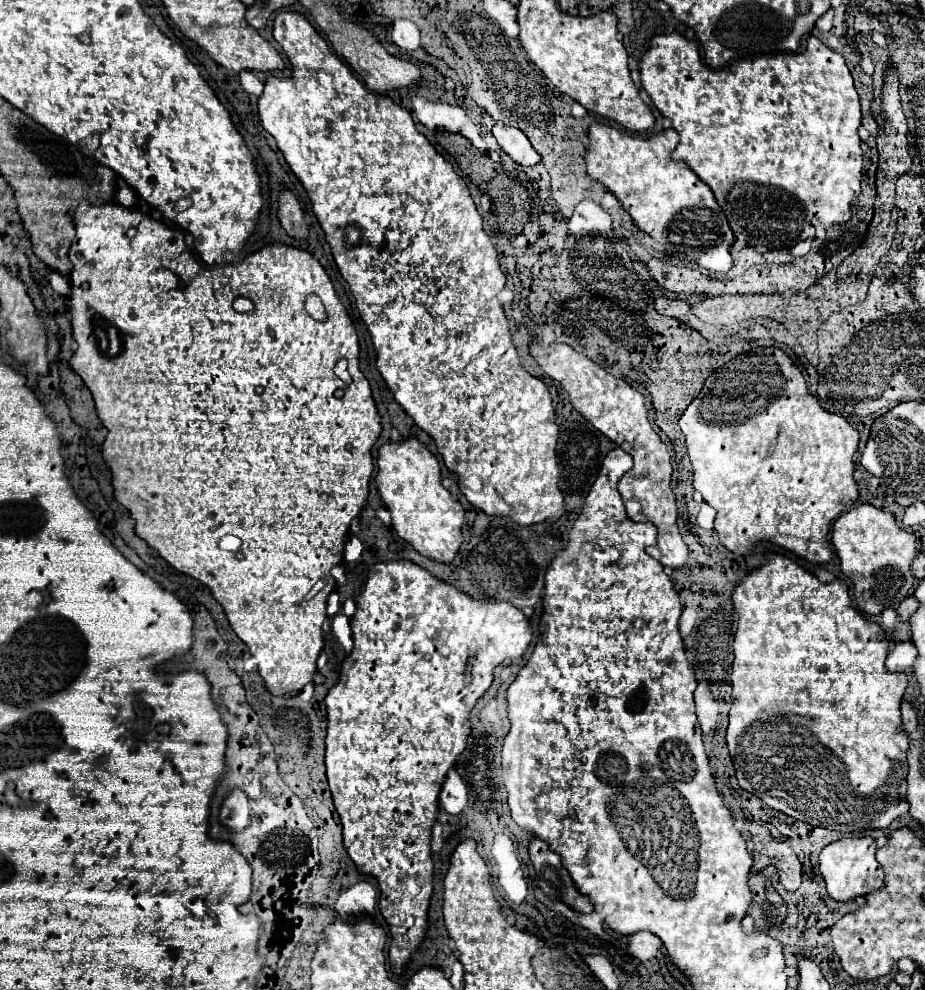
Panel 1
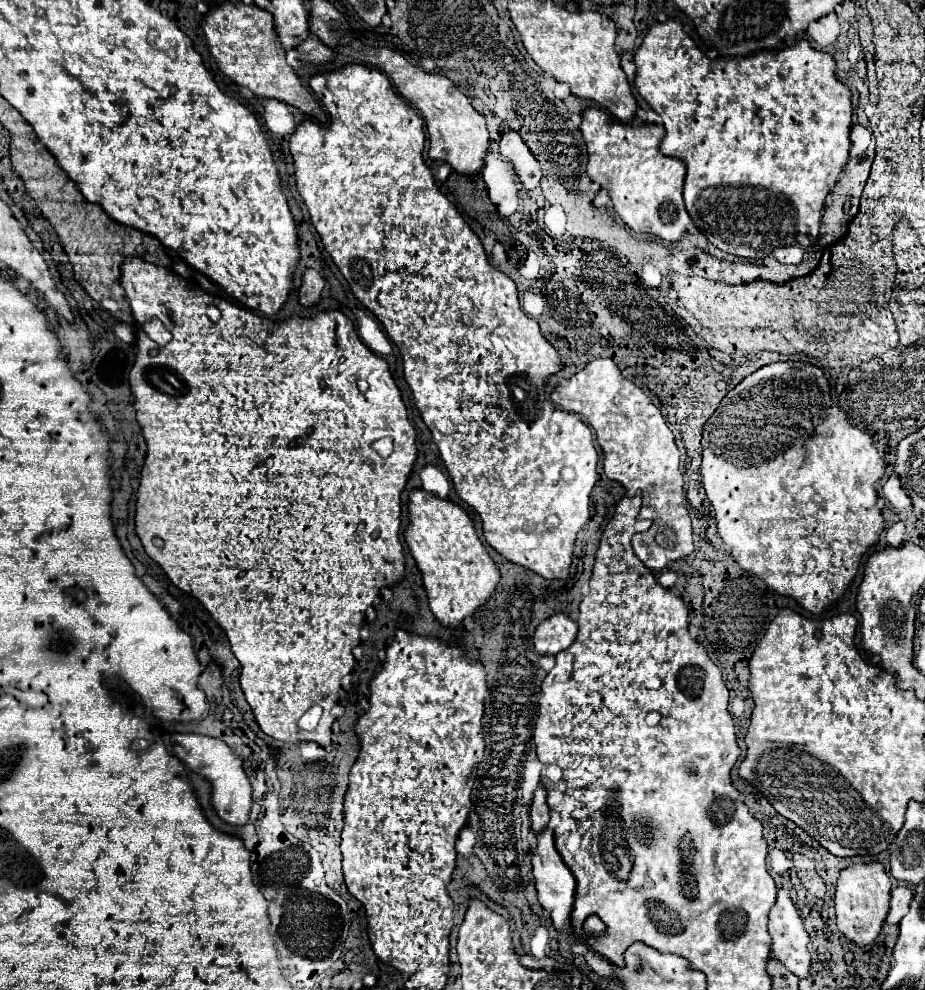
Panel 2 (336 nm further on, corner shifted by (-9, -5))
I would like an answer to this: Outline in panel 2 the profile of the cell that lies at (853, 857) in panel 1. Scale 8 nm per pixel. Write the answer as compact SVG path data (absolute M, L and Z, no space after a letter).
M879 861L853 863L845 867L839 873L835 891L835 911L839 931L857 945L873 943L881 933L883 921L889 913L889 899L891 899L891 879Z

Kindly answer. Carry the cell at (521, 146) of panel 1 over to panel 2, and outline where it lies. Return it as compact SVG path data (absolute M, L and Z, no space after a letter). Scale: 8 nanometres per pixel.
M507 131L501 139L501 155L515 167L525 189L535 189L541 181L541 165L515 131Z

